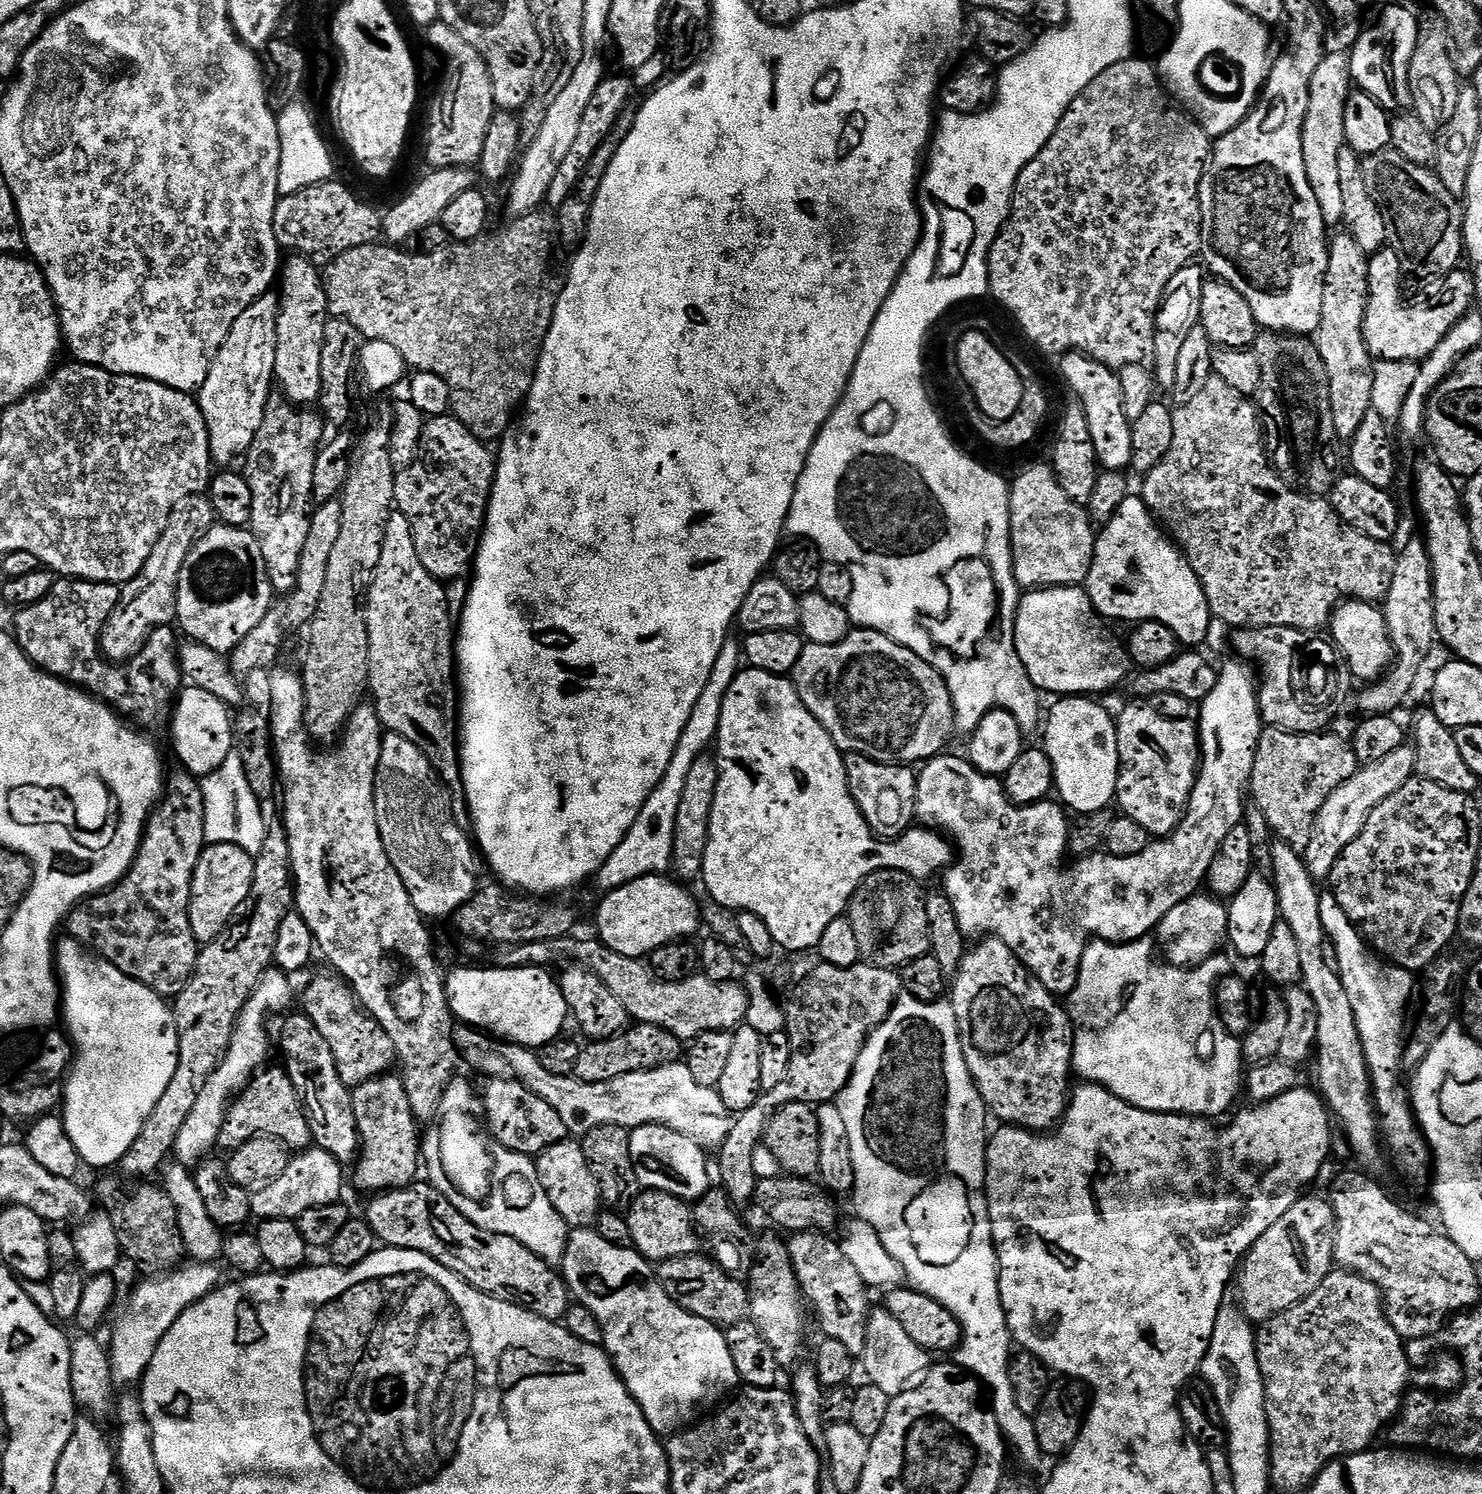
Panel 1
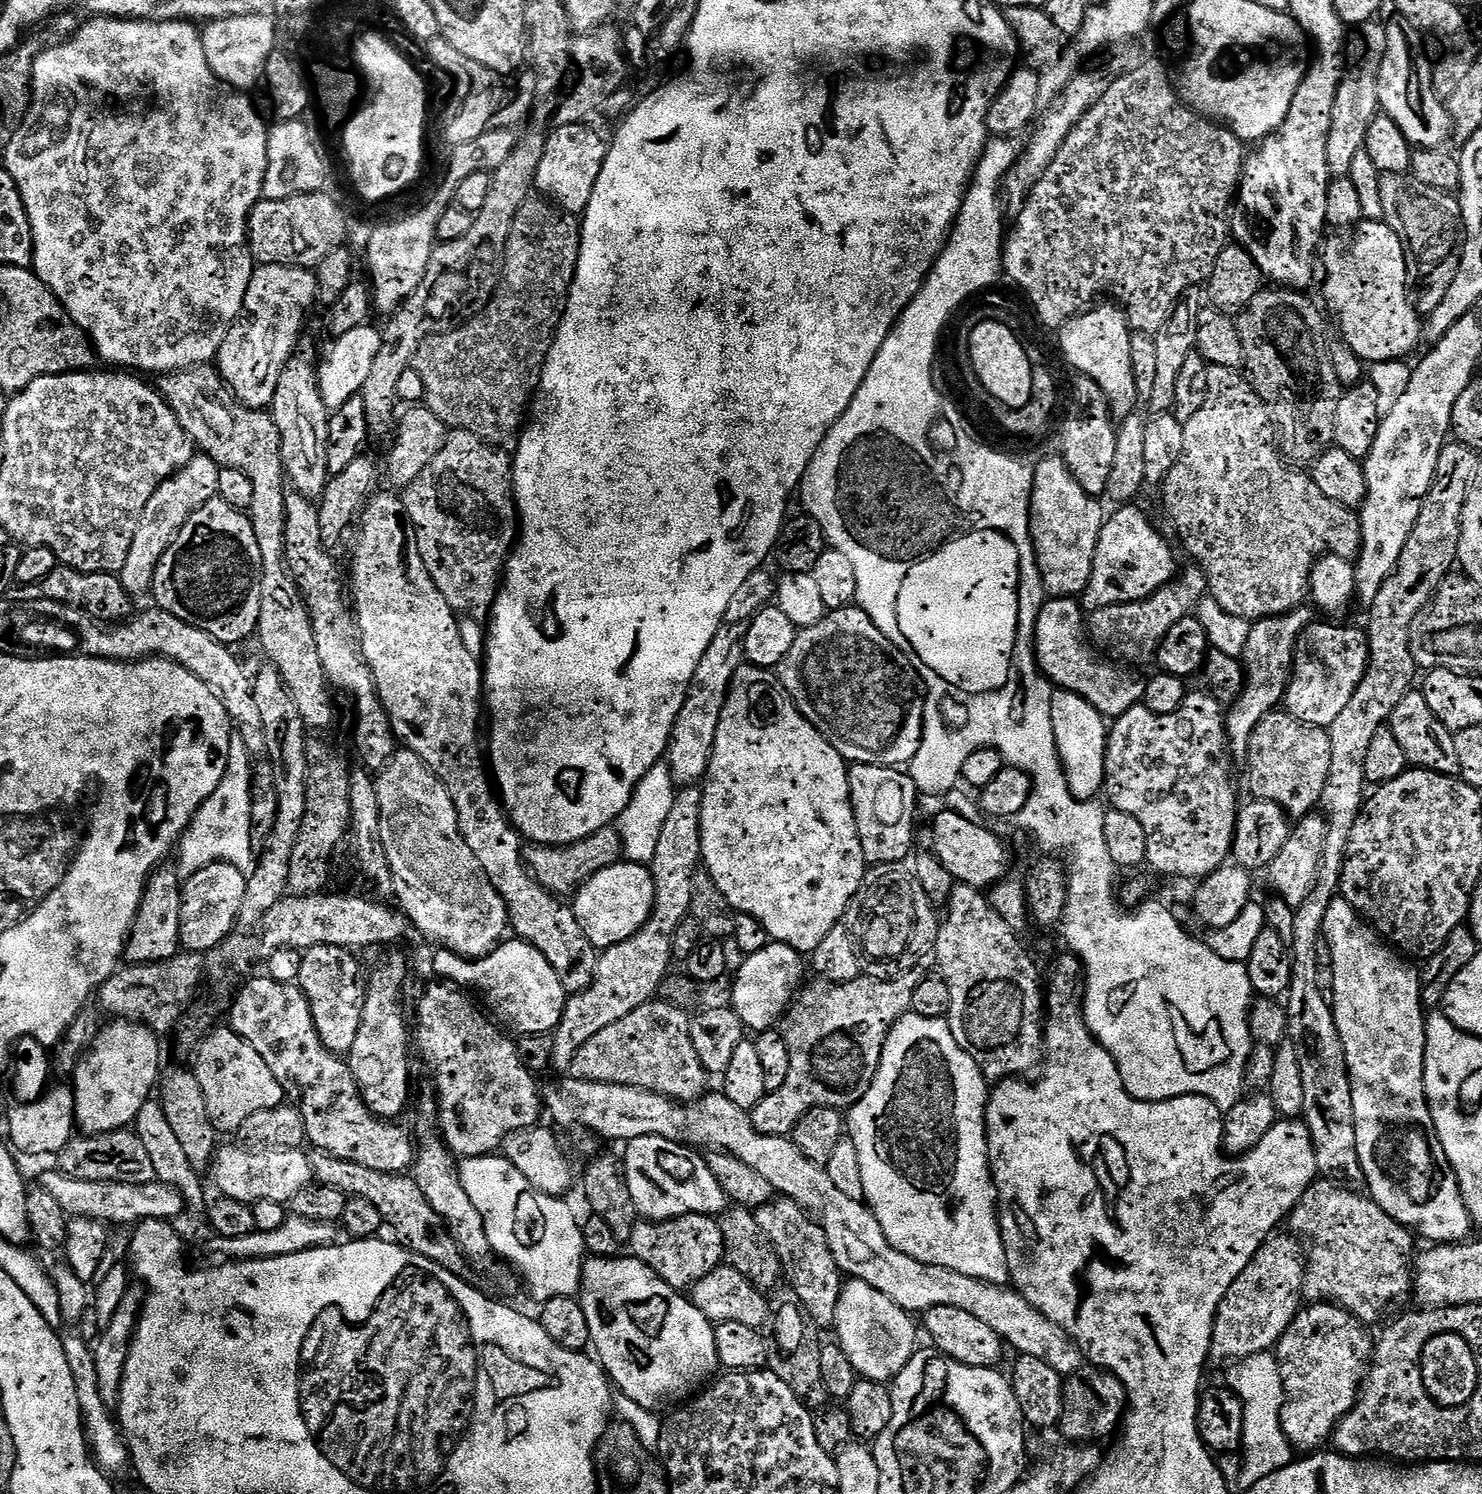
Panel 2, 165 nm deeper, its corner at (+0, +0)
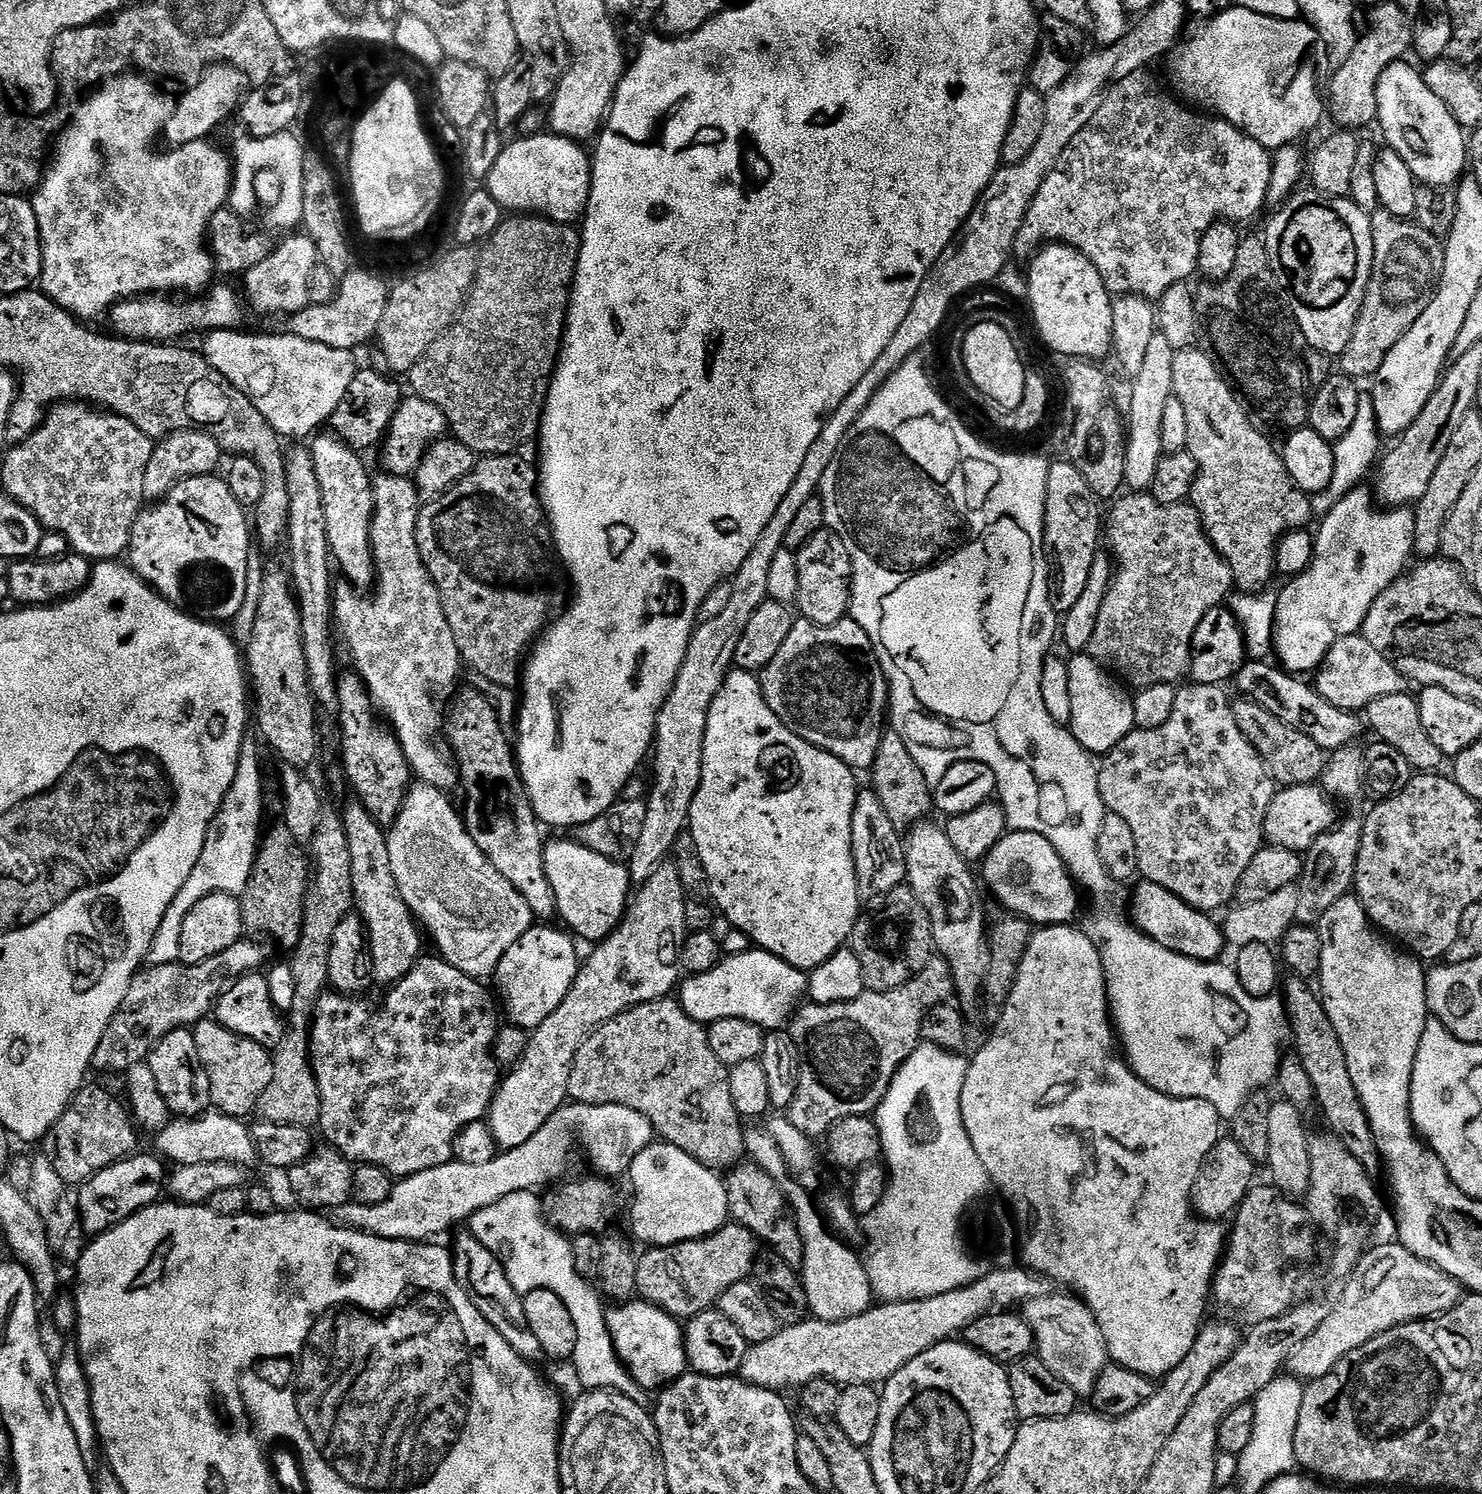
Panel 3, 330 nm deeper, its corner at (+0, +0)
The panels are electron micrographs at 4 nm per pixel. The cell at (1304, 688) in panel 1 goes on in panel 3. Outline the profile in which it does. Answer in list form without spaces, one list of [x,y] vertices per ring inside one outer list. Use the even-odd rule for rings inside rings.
[[[1357,634],[1336,640],[1314,676],[1314,687],[1326,702],[1347,712],[1359,713],[1378,698],[1408,692],[1410,681],[1394,667],[1366,638]]]

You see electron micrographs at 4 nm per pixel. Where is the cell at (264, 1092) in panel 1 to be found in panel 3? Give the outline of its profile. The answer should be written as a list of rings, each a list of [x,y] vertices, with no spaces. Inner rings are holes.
[[[215,1018],[201,1020],[191,1031],[197,1042],[202,1066],[209,1075],[211,1107],[227,1116],[248,1118],[248,1115],[253,1115],[266,1086],[270,1086],[270,1078],[274,1078],[276,1073],[273,1053],[250,1038],[226,1030],[226,1026],[222,1026]]]

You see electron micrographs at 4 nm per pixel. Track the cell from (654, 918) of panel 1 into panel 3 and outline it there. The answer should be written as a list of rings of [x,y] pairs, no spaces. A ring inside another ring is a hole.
[[[568,838],[568,840],[549,839],[545,843],[544,865],[548,881],[554,890],[559,919],[564,919],[569,924],[567,927],[581,941],[605,940],[620,927],[624,913],[628,910],[630,893],[634,888],[632,877],[621,861],[606,858],[584,844],[577,844],[575,839]]]

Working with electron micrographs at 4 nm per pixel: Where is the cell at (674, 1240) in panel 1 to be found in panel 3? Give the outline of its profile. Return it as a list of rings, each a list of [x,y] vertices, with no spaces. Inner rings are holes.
[[[729,1222],[709,1236],[703,1236],[697,1240],[687,1240],[674,1247],[649,1247],[644,1252],[646,1253],[642,1252],[637,1259],[638,1271],[635,1274],[637,1295],[645,1303],[658,1306],[664,1312],[675,1316],[676,1319],[689,1320],[698,1313],[709,1311],[714,1305],[717,1305],[722,1294],[730,1286],[751,1277],[760,1248],[755,1234],[743,1228],[741,1224]]]

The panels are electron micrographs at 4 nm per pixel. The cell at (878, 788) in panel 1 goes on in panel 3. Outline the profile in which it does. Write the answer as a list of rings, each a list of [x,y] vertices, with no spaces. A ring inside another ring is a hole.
[[[871,790],[857,791],[852,819],[852,857],[856,867],[856,879],[861,885],[865,889],[873,888],[877,894],[901,887],[908,879],[905,847],[901,829],[896,828],[894,822],[890,822],[878,794]]]

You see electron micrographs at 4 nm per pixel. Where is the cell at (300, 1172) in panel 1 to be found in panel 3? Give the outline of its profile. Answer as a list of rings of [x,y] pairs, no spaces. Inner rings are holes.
[[[209,1110],[195,1119],[173,1119],[164,1129],[155,1133],[154,1140],[155,1151],[165,1161],[173,1160],[176,1166],[198,1162],[230,1162],[249,1166],[258,1160],[251,1127],[239,1116],[227,1116],[215,1110]]]

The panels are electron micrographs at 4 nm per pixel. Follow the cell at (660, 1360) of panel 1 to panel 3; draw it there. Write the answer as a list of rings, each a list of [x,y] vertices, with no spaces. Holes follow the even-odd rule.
[[[640,1298],[609,1307],[607,1313],[608,1329],[618,1358],[638,1386],[645,1390],[663,1390],[689,1371],[688,1355],[684,1349],[685,1329],[675,1316]]]

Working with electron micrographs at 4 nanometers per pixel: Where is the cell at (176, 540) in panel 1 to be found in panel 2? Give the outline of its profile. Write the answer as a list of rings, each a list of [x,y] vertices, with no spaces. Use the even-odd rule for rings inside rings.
[[[196,454],[184,469],[174,473],[171,478],[160,484],[158,490],[154,490],[150,502],[146,502],[144,507],[140,525],[136,528],[130,554],[126,554],[126,562],[118,574],[129,596],[139,598],[143,592],[151,593],[158,562],[162,562],[162,554],[166,554],[166,550],[172,545],[172,539],[198,509],[206,506],[206,502],[217,499],[220,470],[221,465],[215,460],[203,454]]]

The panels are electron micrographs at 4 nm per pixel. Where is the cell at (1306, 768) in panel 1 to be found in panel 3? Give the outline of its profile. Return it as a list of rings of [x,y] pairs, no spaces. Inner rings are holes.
[[[1240,698],[1232,705],[1234,722],[1238,722],[1238,730],[1246,734],[1248,741],[1258,750],[1258,754],[1268,767],[1268,772],[1277,785],[1289,788],[1303,784],[1315,784],[1323,777],[1326,767],[1326,753],[1314,742],[1314,738],[1306,738],[1294,726],[1286,726],[1282,718],[1274,718],[1270,710],[1258,706],[1258,702],[1247,698]]]

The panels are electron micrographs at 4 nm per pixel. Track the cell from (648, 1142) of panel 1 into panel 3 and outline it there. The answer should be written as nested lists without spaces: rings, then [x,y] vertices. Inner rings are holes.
[[[653,1142],[634,1158],[626,1176],[627,1179],[632,1179],[632,1192],[636,1195],[632,1200],[632,1232],[644,1246],[674,1247],[687,1240],[697,1240],[714,1234],[729,1223],[727,1183],[712,1169],[702,1166],[702,1162],[686,1154],[686,1150],[678,1150],[678,1146]]]

